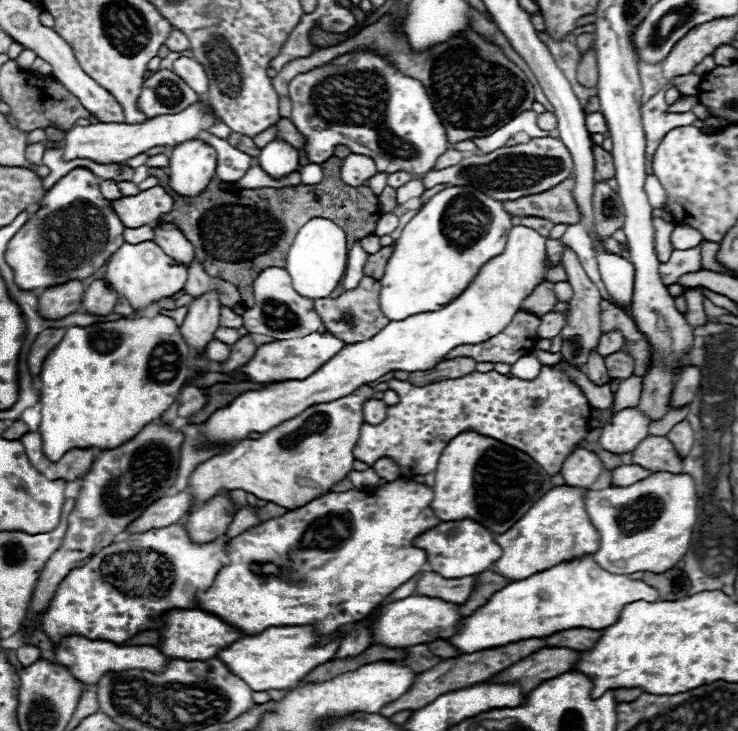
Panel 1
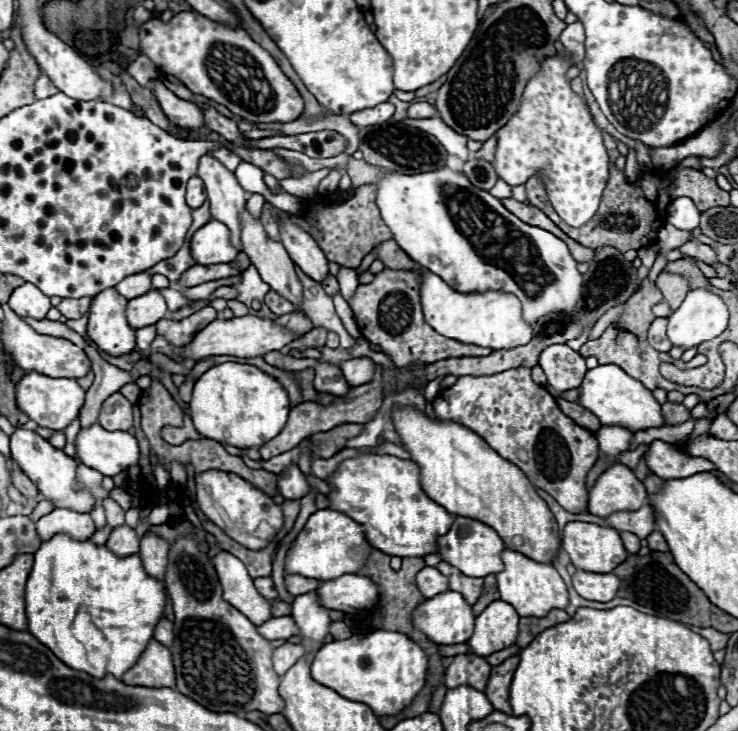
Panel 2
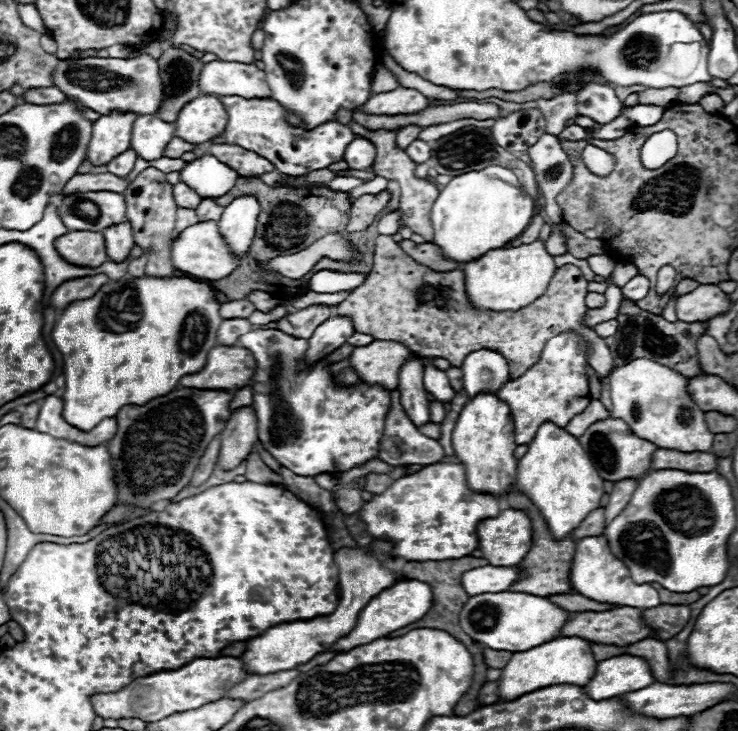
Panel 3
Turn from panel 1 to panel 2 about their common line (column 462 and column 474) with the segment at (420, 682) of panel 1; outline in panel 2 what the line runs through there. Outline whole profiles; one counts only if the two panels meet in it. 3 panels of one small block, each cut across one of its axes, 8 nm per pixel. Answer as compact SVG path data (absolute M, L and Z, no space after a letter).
M456 654L452 664L446 668L446 688L456 686L472 686L476 690L484 690L488 676L490 676L490 664L484 656L476 654Z

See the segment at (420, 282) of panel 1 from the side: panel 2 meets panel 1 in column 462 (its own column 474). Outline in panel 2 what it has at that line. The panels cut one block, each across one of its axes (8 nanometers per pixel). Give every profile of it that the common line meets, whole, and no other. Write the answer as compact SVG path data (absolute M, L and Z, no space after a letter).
M438 168L432 172L422 172L416 176L386 172L374 182L376 186L376 206L382 220L388 224L394 240L400 244L408 256L422 268L438 274L458 292L486 292L502 290L520 298L522 316L530 324L552 312L576 312L576 302L580 298L582 274L576 268L576 260L570 256L568 246L554 234L524 224L512 212L508 212L498 198L470 184L470 180L450 168Z

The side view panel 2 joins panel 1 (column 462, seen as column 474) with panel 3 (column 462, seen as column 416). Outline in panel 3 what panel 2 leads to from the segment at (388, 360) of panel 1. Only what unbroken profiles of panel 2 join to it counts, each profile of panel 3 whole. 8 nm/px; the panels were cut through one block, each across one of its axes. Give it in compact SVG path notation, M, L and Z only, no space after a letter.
M536 240L532 244L520 244L514 248L496 248L482 258L462 266L466 280L466 296L476 310L520 310L546 292L550 278L556 272L554 256L548 254L546 246Z

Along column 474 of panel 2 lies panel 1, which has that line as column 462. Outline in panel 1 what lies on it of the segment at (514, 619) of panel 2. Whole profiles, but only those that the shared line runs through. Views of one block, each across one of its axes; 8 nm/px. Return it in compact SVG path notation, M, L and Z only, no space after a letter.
M584 556L582 560L562 562L550 570L538 572L520 582L512 582L506 588L494 592L484 606L480 606L476 612L464 618L462 630L450 636L446 642L450 642L454 648L458 648L464 654L464 652L476 652L476 648L494 648L516 640L550 636L552 632L560 632L560 628L600 628L602 630L618 620L618 614L624 604L632 604L638 600L658 602L660 598L658 598L658 592L652 586L644 584L642 580L630 580L624 574L610 574L604 568L600 568L592 560L592 556Z

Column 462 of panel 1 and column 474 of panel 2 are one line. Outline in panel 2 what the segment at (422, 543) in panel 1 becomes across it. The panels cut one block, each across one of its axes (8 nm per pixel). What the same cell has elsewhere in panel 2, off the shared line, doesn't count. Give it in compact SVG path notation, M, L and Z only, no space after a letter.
M454 516L454 524L448 530L448 534L438 536L436 542L438 542L438 554L442 556L442 560L448 562L450 566L458 568L466 576L484 578L488 574L498 574L498 572L504 570L504 564L502 564L502 558L500 558L500 554L504 550L502 538L490 526L486 526L478 520Z

